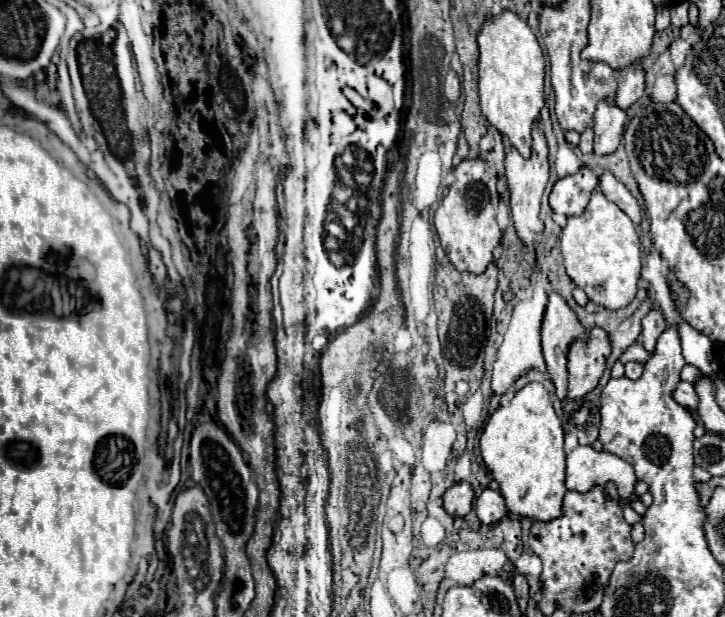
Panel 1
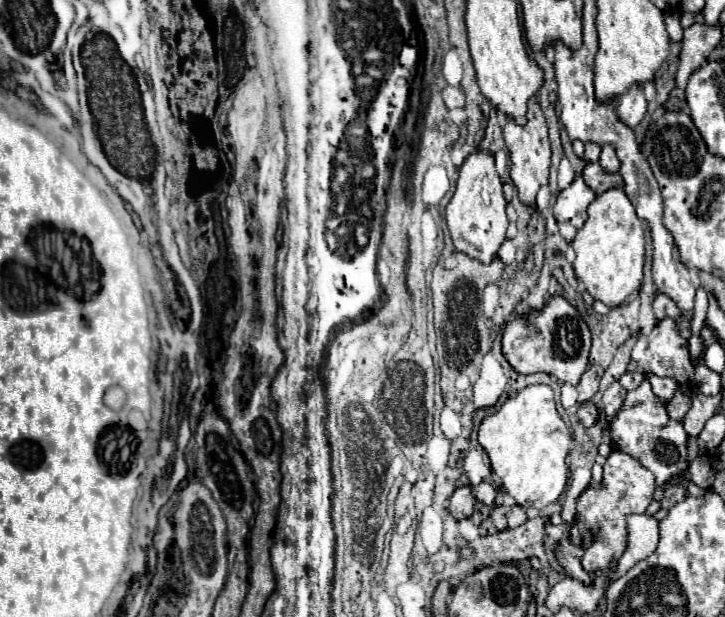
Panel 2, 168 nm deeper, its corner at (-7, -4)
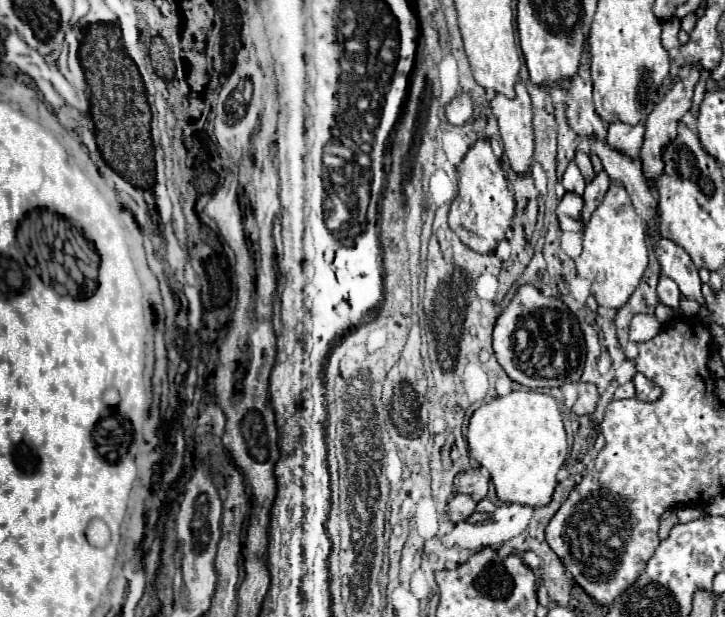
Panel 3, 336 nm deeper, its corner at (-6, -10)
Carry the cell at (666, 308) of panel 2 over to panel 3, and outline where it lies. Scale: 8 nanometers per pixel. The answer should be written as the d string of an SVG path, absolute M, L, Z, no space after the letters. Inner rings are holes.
M662 275L660 281L658 281L658 299L660 299L664 305L672 307L678 317L682 317L682 311L678 309L678 297L680 297L678 285L676 285L670 277Z

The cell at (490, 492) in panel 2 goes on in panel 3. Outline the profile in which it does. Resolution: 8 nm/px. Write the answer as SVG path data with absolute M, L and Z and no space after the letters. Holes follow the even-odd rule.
M470 469L454 477L454 489L470 495L474 501L482 501L488 493L488 477L482 469Z

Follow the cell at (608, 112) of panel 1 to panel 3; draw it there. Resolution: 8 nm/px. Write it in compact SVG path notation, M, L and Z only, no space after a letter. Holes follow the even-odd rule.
M600 171L590 183L586 183L586 191L584 191L584 195L582 195L582 199L584 199L582 221L584 221L584 223L590 221L592 211L602 203L608 187L610 187L610 177L608 177L604 171Z

